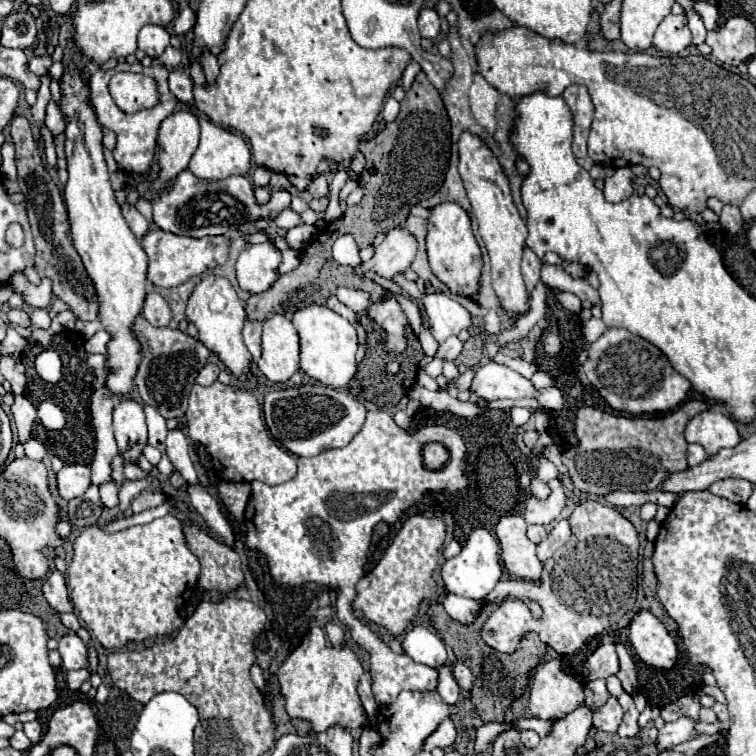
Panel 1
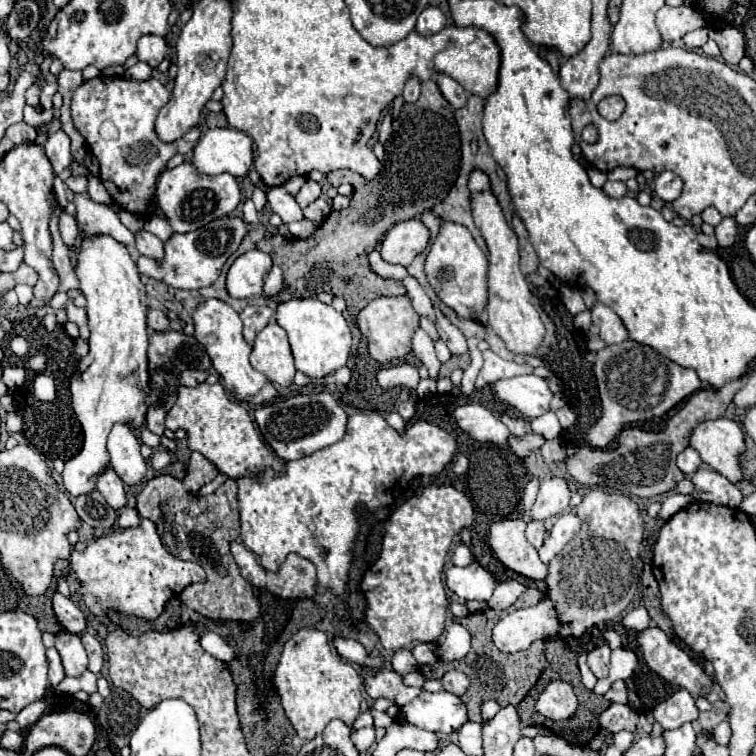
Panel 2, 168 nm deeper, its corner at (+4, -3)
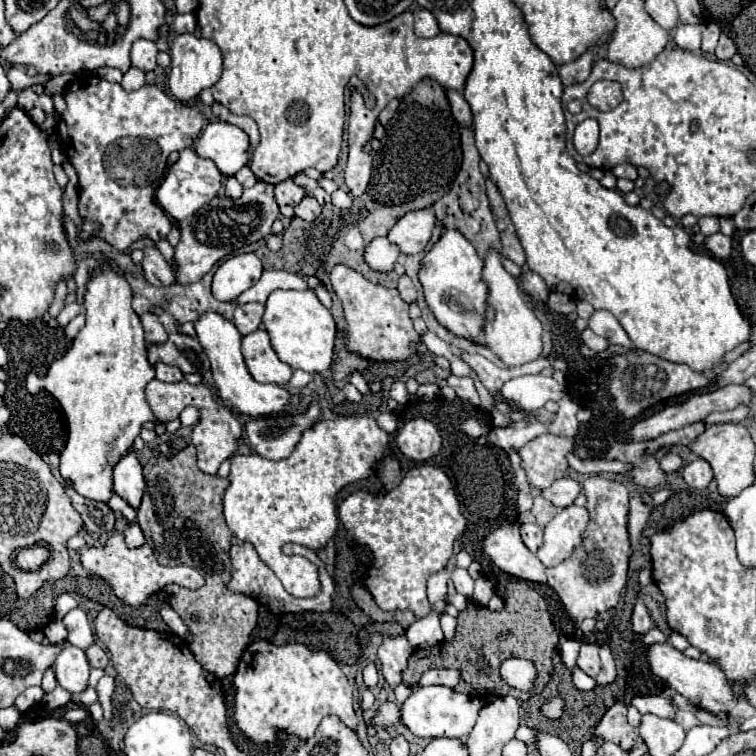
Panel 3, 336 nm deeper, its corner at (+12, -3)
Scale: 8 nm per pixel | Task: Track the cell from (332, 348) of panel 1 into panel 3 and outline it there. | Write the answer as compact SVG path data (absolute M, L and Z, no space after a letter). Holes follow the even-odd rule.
M276 290L268 296L266 312L262 316L266 332L270 334L272 348L278 358L286 362L292 370L300 368L304 372L316 374L326 372L332 366L334 344L336 344L336 322L330 310L318 300L318 296L310 290Z

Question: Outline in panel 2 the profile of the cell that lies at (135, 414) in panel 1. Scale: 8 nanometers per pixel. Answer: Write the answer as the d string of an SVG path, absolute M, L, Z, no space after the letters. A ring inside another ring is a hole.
M116 424L108 436L110 466L128 486L142 484L148 464L140 454L140 442L130 426Z

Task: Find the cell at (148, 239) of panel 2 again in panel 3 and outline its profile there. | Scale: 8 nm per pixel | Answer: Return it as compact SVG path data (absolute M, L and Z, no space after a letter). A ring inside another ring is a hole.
M146 246L144 250L144 258L140 262L142 270L144 270L144 278L152 284L152 286L170 286L174 284L174 274L170 264L164 260L164 256L158 252L158 248Z

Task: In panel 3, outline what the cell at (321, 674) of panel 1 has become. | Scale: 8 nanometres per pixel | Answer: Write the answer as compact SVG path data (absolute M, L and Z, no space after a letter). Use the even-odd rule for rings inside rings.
M254 642L250 646L250 668L234 674L238 728L254 742L270 742L270 730L286 730L300 740L312 738L318 724L326 716L338 716L350 730L356 730L358 716L352 706L352 684L332 656L306 644L288 642L274 646L270 642ZM242 696L242 700L238 700ZM238 702L242 706L238 706Z

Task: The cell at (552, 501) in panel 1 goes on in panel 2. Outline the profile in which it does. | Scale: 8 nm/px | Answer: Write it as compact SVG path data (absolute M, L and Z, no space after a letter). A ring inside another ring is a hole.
M550 476L540 484L538 498L532 506L532 520L546 520L550 516L562 514L564 510L570 508L570 494L572 490L568 488L564 478Z

